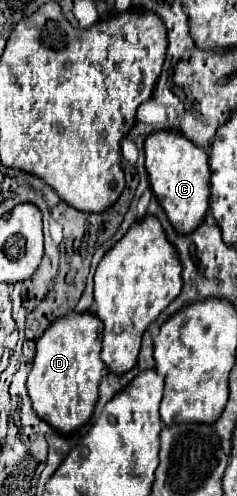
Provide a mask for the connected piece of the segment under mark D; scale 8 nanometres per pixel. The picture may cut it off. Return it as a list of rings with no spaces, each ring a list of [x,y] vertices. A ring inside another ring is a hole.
[[[72,312],[58,322],[52,322],[38,340],[26,386],[36,414],[60,434],[70,434],[78,426],[86,424],[94,412],[98,384],[104,370],[100,346],[102,322],[92,312]]]

